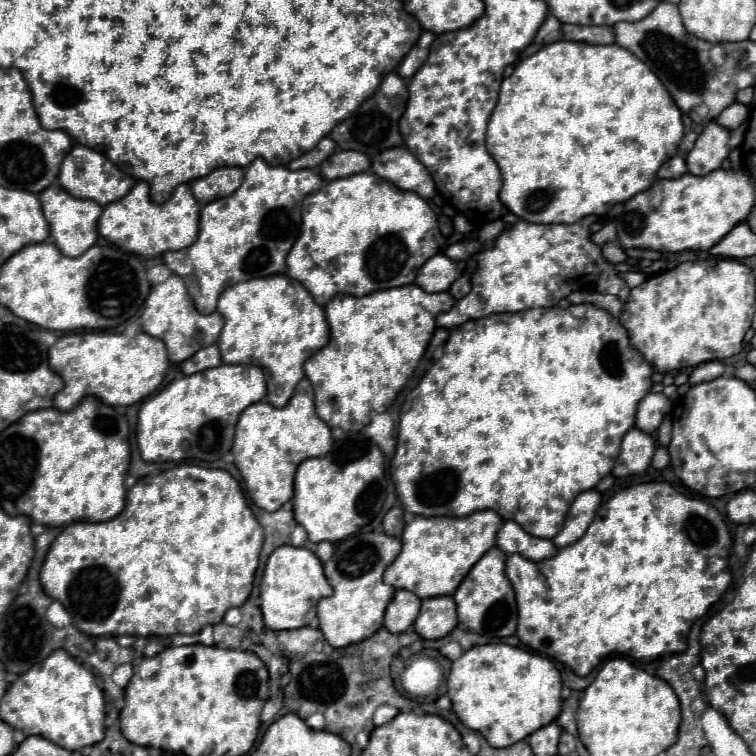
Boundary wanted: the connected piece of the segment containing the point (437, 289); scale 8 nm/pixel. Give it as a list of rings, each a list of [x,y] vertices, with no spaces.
[[[437,253],[419,269],[415,283],[427,293],[441,293],[447,291],[455,279],[457,279],[455,263],[447,255]]]

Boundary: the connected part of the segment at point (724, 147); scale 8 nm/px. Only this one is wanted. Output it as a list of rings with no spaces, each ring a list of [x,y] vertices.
[[[711,121],[705,131],[697,137],[695,147],[687,155],[687,169],[693,175],[707,175],[709,171],[715,171],[721,167],[723,159],[729,155],[731,149],[739,147],[743,141],[745,125],[741,125],[735,131],[727,131],[719,127],[715,121]]]

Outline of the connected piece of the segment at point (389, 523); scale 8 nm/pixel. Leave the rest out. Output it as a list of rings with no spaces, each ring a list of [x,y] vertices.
[[[401,507],[389,509],[387,515],[385,515],[385,519],[383,519],[385,533],[387,535],[393,535],[393,537],[401,537],[403,527],[405,527],[405,511]]]

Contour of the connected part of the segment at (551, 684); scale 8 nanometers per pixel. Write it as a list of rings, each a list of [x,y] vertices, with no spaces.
[[[505,643],[475,645],[453,661],[447,677],[447,697],[453,703],[455,715],[461,723],[473,731],[479,731],[491,747],[511,747],[513,743],[529,737],[543,725],[553,723],[561,713],[561,675],[549,658]]]

